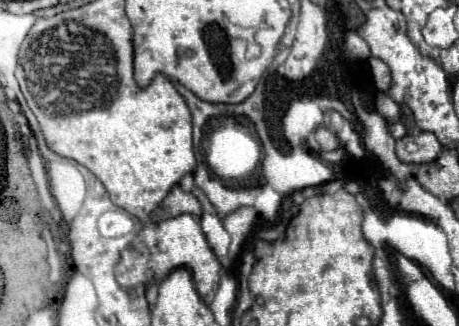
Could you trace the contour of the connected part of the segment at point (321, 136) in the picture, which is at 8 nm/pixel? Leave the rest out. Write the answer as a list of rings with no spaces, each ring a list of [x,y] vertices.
[[[319,127],[315,131],[315,139],[321,145],[321,151],[333,151],[339,147],[339,139],[335,137],[335,133],[331,133],[331,129],[327,127]]]

